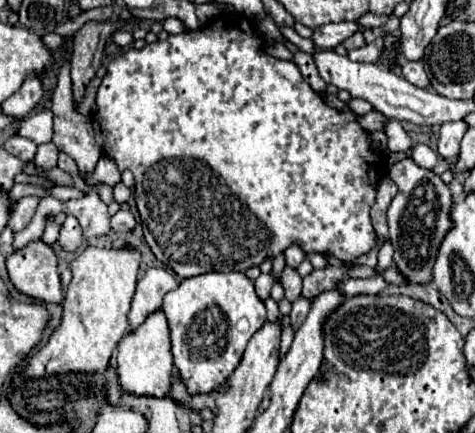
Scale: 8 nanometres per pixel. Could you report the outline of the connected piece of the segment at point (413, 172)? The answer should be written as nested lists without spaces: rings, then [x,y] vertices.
[[[403,159],[391,165],[389,177],[399,187],[399,193],[395,195],[387,211],[389,239],[393,241],[393,247],[395,247],[393,259],[395,259],[397,271],[409,283],[425,285],[433,279],[433,263],[435,263],[439,245],[443,237],[453,229],[451,191],[437,173],[419,167],[413,159]]]

